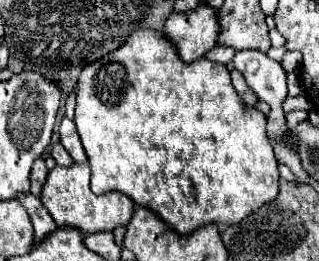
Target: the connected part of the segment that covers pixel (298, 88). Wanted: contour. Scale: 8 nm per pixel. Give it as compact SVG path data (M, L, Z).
M287 72L287 90L289 90L289 96L297 96L303 92L303 84L297 72Z

